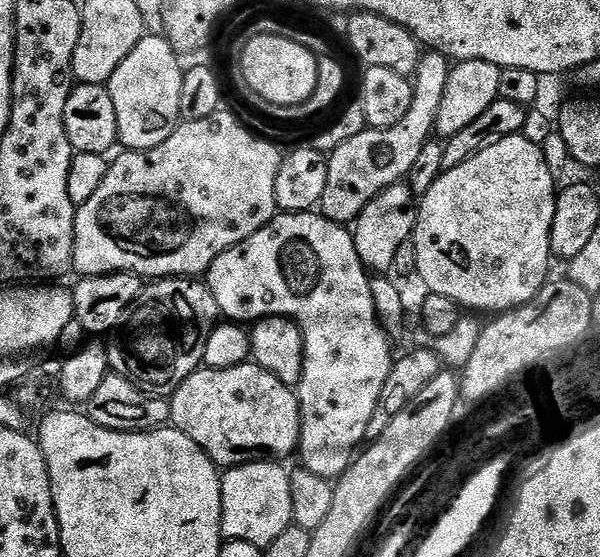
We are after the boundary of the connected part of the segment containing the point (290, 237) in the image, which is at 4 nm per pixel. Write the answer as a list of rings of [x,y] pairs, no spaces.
[[[305,212],[303,214],[277,213],[276,217],[267,226],[263,226],[258,232],[254,232],[254,236],[250,236],[246,241],[239,242],[237,246],[231,246],[226,252],[219,254],[206,271],[206,281],[210,292],[214,296],[214,300],[218,304],[220,313],[225,319],[244,320],[240,318],[252,318],[251,320],[259,320],[275,316],[292,319],[296,327],[300,329],[304,337],[304,367],[302,368],[300,381],[294,387],[296,398],[300,402],[298,457],[300,456],[301,460],[304,461],[301,462],[303,469],[329,480],[339,479],[340,475],[348,469],[350,459],[357,453],[356,445],[359,442],[363,443],[366,439],[366,428],[370,428],[370,420],[374,416],[374,408],[378,406],[378,396],[382,396],[382,384],[386,384],[386,376],[390,376],[394,361],[394,353],[392,354],[393,343],[376,315],[374,296],[370,296],[370,274],[358,256],[358,248],[352,239],[351,229],[339,222],[331,222],[329,218],[325,218],[319,212]]]

